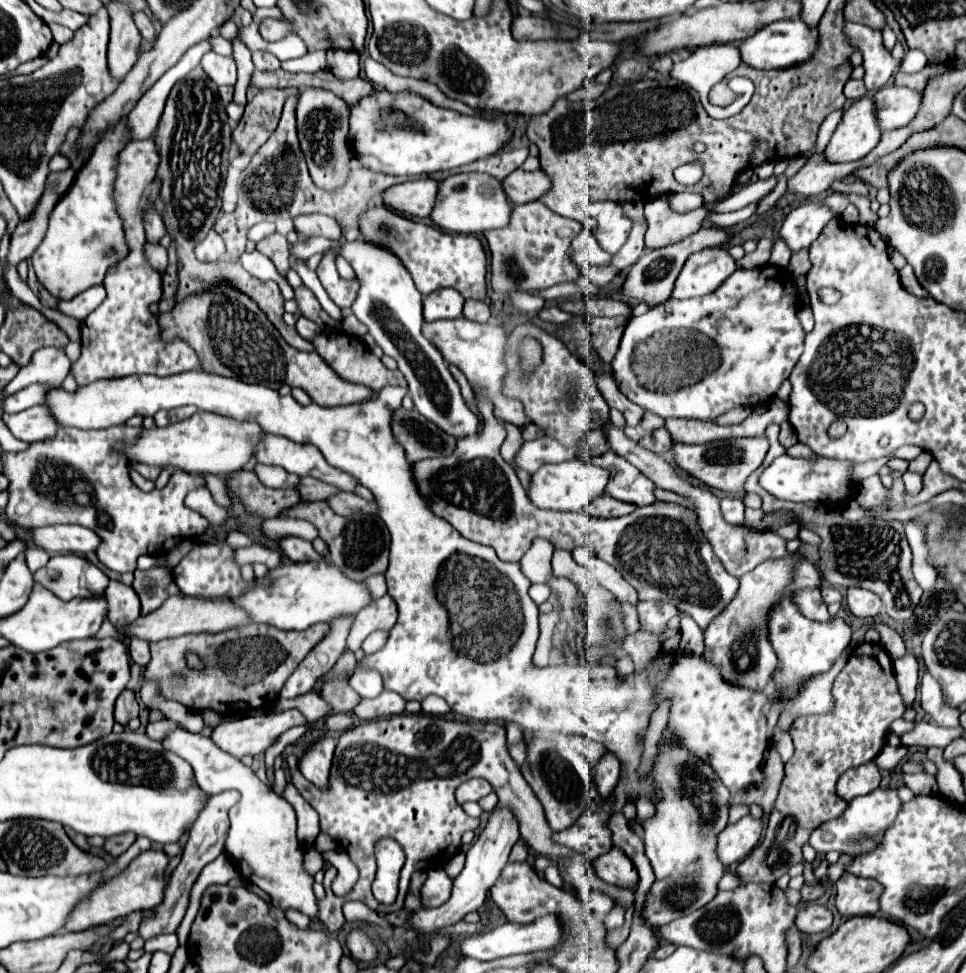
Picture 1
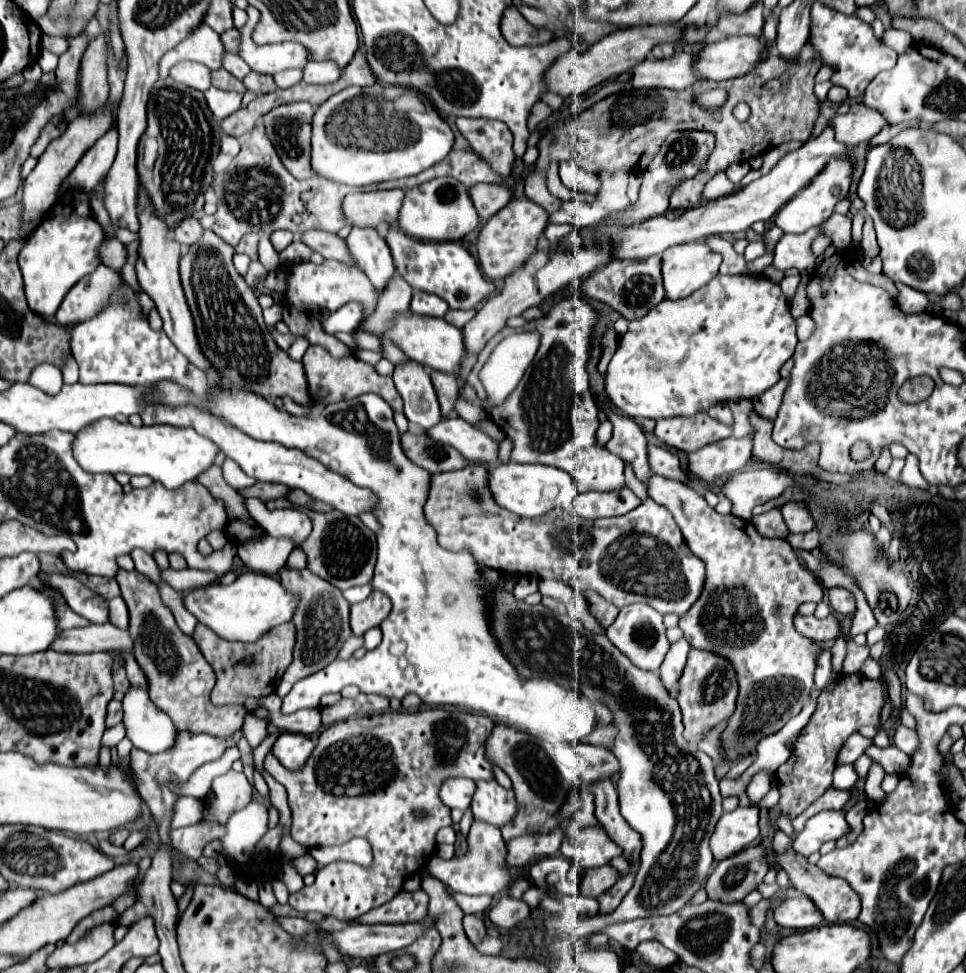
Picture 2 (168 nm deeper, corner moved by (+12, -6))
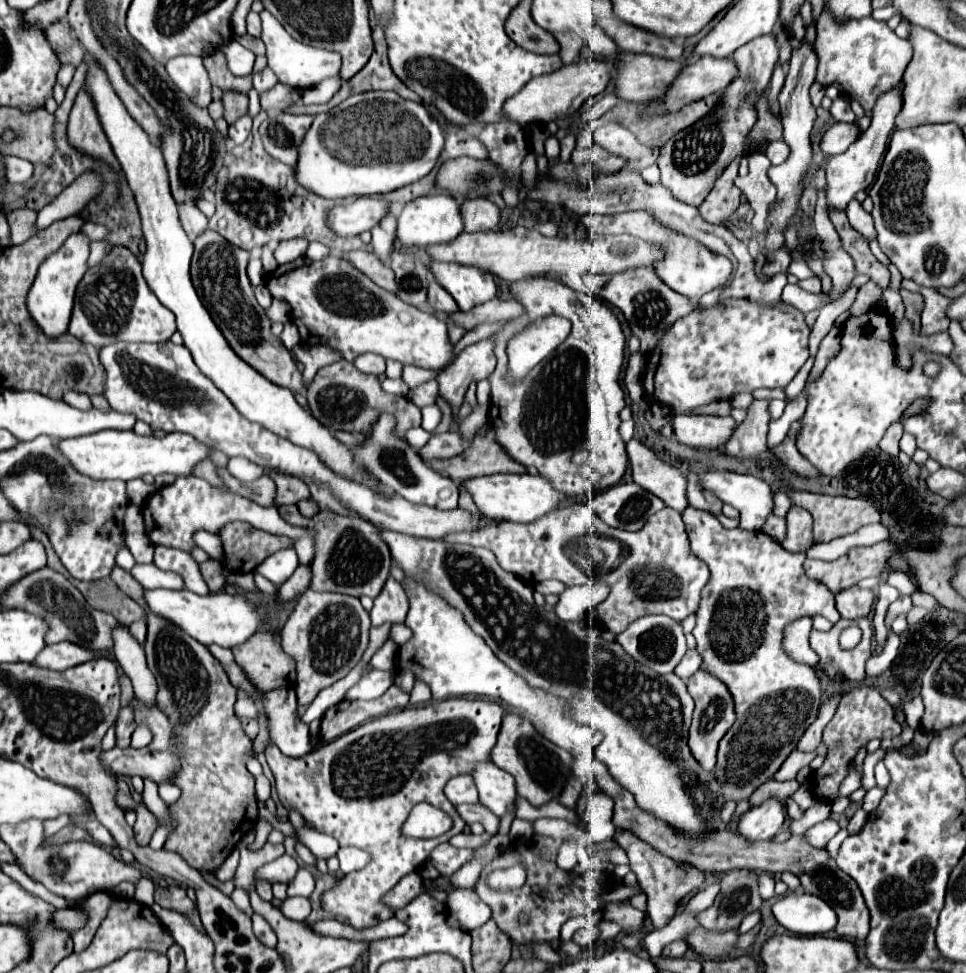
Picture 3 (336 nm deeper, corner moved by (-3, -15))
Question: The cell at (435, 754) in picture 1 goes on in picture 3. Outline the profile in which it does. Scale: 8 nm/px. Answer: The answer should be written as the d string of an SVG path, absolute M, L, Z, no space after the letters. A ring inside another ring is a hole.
M463 697L463 699L445 699L443 703L435 703L435 701L433 701L433 703L423 705L423 707L405 707L405 709L401 709L401 711L389 713L389 715L385 715L385 717L381 717L381 719L367 721L365 725L361 725L361 727L357 727L357 729L353 729L353 731L341 735L339 739L335 739L335 741L331 741L331 743L319 747L317 751L313 749L313 751L307 753L303 759L291 759L291 757L287 757L287 755L283 755L275 745L265 745L263 753L265 753L265 759L267 759L269 767L271 767L271 771L273 771L275 787L277 787L277 795L279 795L279 801L283 803L283 807L285 807L287 811L297 811L305 821L311 821L311 823L315 825L317 831L327 833L327 835L333 835L339 843L349 843L349 845L359 847L359 849L363 849L363 851L367 851L367 853L371 855L371 861L369 861L369 865L367 865L365 869L361 869L361 871L353 871L353 873L345 875L339 887L335 887L335 889L331 889L331 891L327 891L327 893L323 895L323 901L321 901L321 903L323 903L323 907L325 907L329 913L337 913L337 915L347 917L347 919L349 919L349 925L353 925L355 929L373 927L375 923L381 923L381 921L391 919L391 917L395 915L393 909L389 909L387 905L381 903L381 897L383 897L389 889L393 889L393 887L399 883L401 877L405 877L407 873L415 871L419 865L425 865L429 853L431 853L439 843L445 843L445 841L449 841L453 835L457 835L457 833L463 831L465 821L463 821L461 817L455 815L455 807L453 807L453 805L449 803L449 799L445 797L443 787L445 787L445 783L447 783L451 777L461 775L461 773L471 773L473 767L475 767L475 763L479 763L479 761L487 761L487 759L489 759L489 753L491 753L491 749L493 749L493 745L495 745L495 741L497 741L497 733L499 733L499 727L501 727L501 719L503 719L503 707L501 707L499 703L495 703L495 701L483 701L483 699L467 699L467 697ZM419 801L429 803L429 805L433 805L433 807L437 807L437 809L445 809L445 813L453 819L453 827L451 827L447 833L443 833L443 835L439 835L439 837L433 837L433 839L411 839L411 837L403 837L403 835L401 835L401 825L403 825L403 821L407 819L409 811L411 811Z

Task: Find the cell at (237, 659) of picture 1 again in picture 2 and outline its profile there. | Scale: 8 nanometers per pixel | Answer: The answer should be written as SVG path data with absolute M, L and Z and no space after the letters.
M286 622L282 626L276 626L268 634L264 634L260 640L248 644L248 642L230 642L224 638L218 638L208 626L198 624L192 640L200 648L202 656L208 660L208 664L216 672L216 686L212 690L212 704L214 706L226 706L226 704L244 704L246 698L264 698L276 692L276 686L284 674L284 670L292 662L292 650L296 642L296 628L292 622Z

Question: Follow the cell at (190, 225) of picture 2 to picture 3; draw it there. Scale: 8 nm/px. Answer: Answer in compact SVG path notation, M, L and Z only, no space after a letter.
M177 203L177 209L181 225L191 241L207 229L207 217L195 207L195 203Z

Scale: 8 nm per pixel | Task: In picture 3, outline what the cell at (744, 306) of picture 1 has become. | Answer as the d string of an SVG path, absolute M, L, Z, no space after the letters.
M725 299L709 311L693 311L681 317L671 329L665 331L659 345L651 351L645 371L645 393L651 401L661 401L673 409L675 415L689 413L699 405L711 401L727 401L735 393L751 393L753 389L787 387L809 357L809 327L805 315L785 303L777 307L761 307L749 299Z

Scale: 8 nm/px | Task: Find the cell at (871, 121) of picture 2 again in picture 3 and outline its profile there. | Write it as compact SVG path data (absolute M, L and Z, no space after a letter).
M835 123L833 127L829 127L823 137L821 137L821 151L825 155L837 155L847 151L847 147L859 137L859 127L855 123Z

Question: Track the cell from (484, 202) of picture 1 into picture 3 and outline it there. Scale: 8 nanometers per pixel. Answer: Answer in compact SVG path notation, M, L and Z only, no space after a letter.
M435 193L435 195L423 195L417 197L401 209L397 215L397 239L405 247L417 247L423 249L425 245L433 243L447 243L455 239L463 231L463 219L457 201L449 193Z

